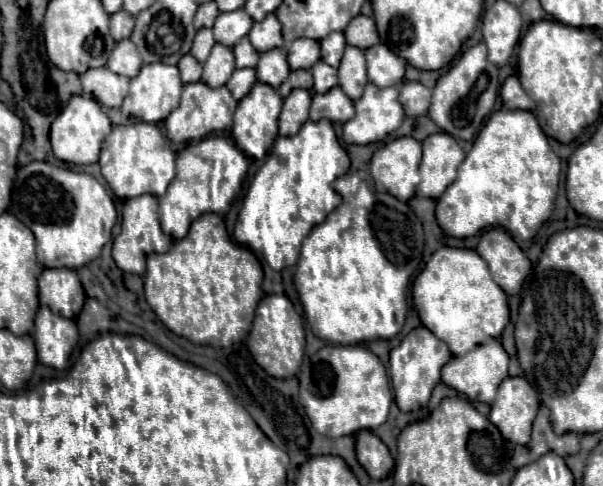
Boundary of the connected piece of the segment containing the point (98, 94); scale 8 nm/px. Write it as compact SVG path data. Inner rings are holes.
M103 66L103 68L87 70L81 76L81 84L85 94L91 94L99 104L107 108L113 108L123 104L123 98L127 96L127 88L129 88L129 78L123 78Z

